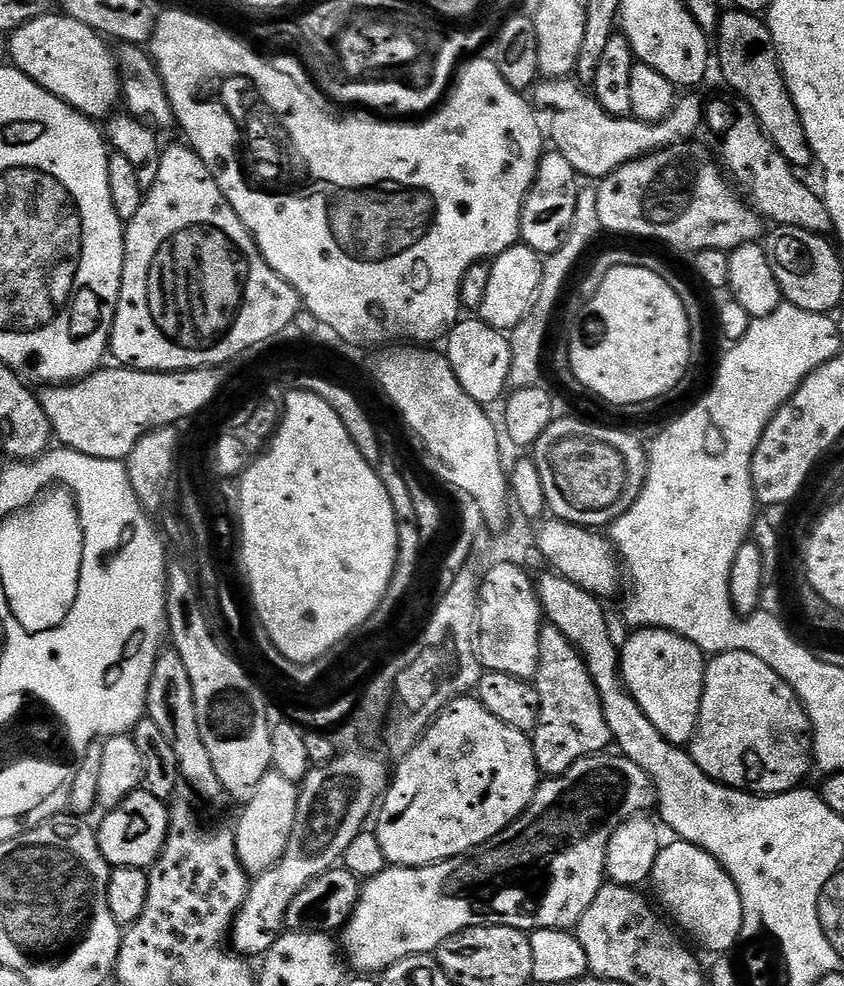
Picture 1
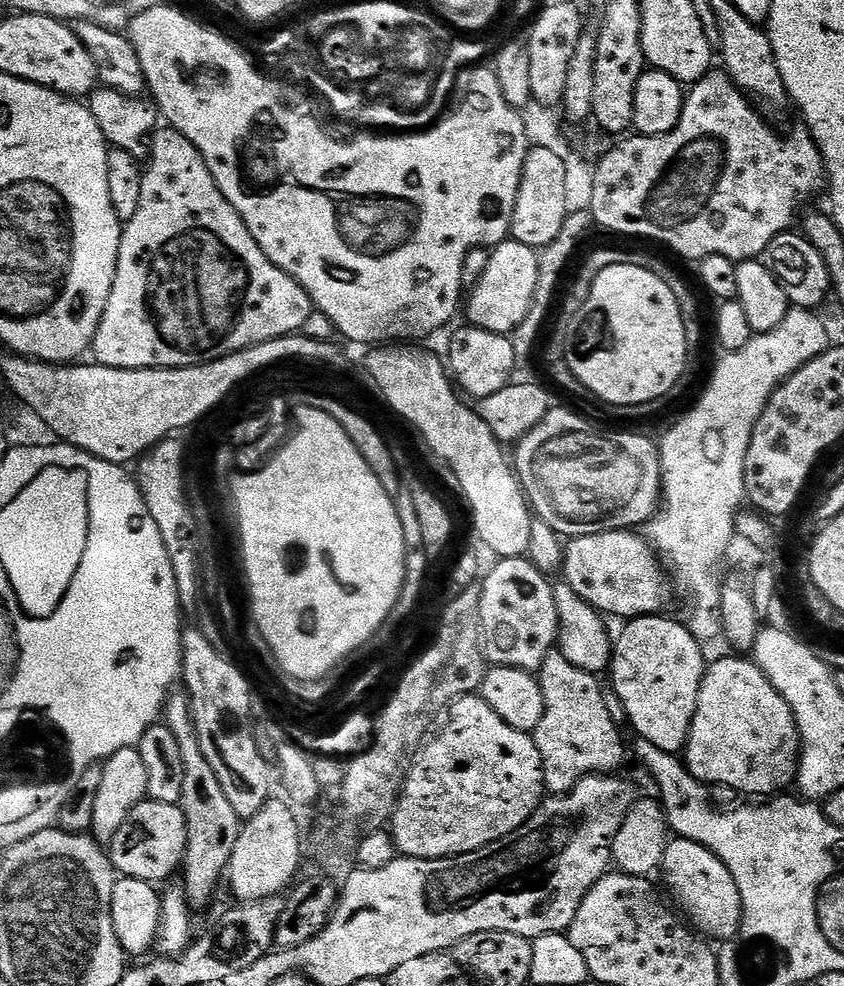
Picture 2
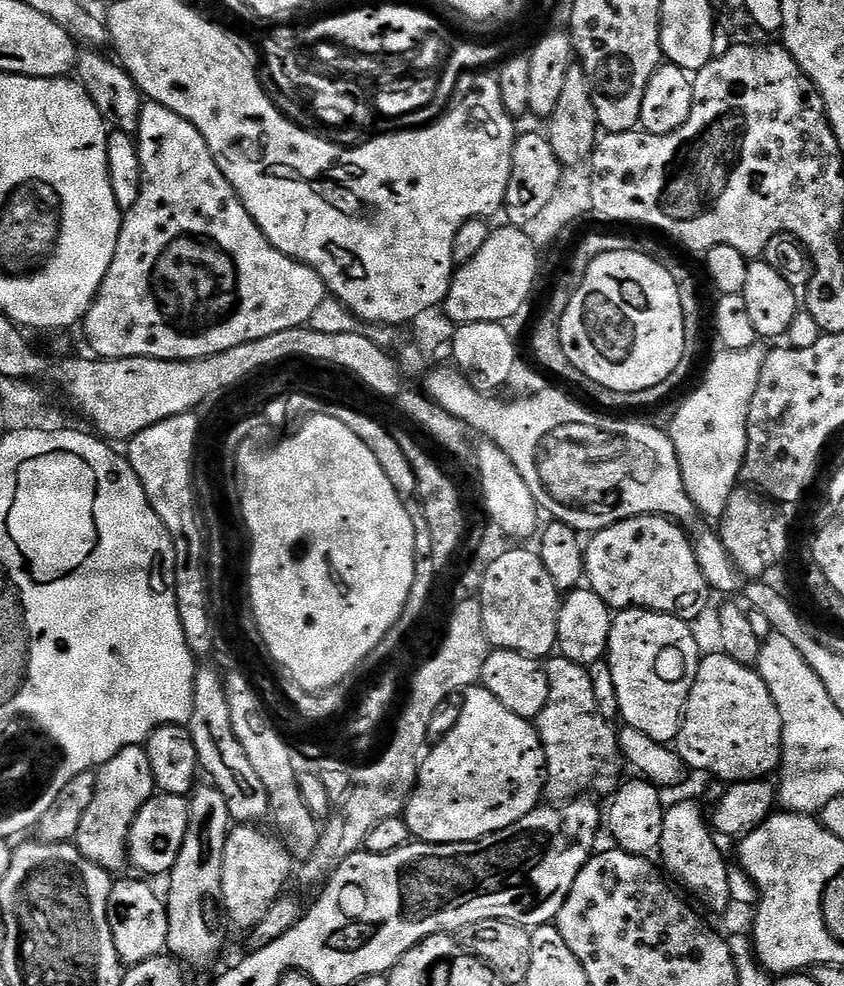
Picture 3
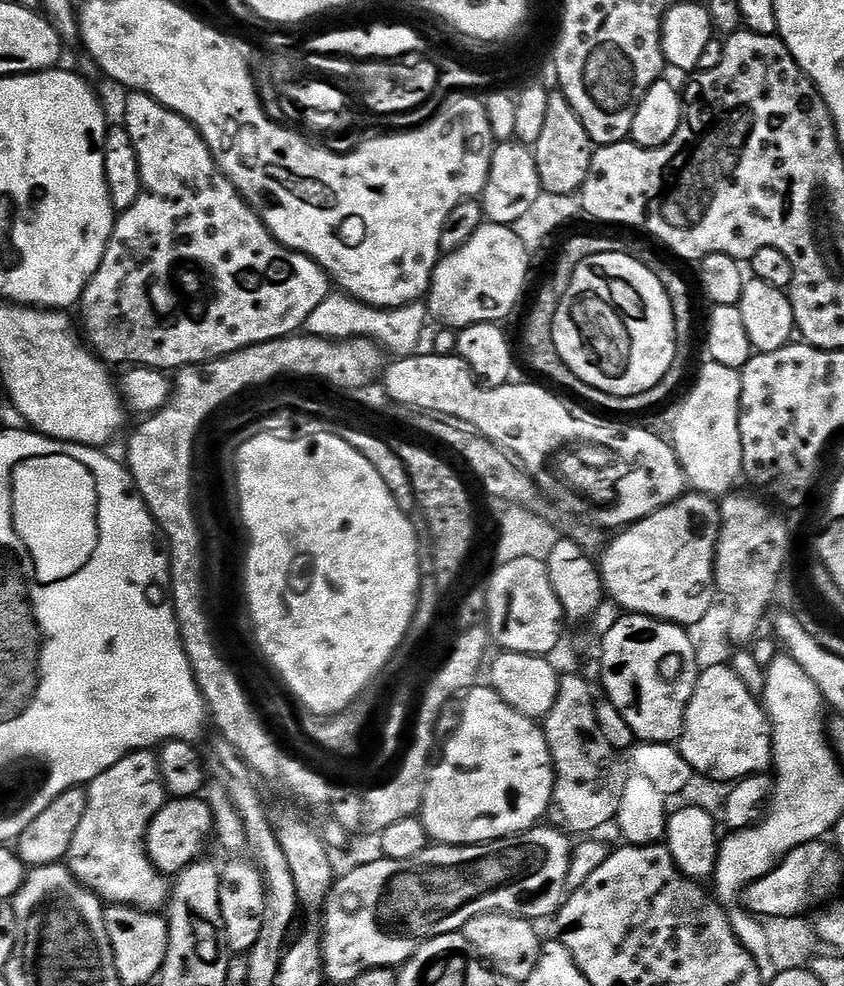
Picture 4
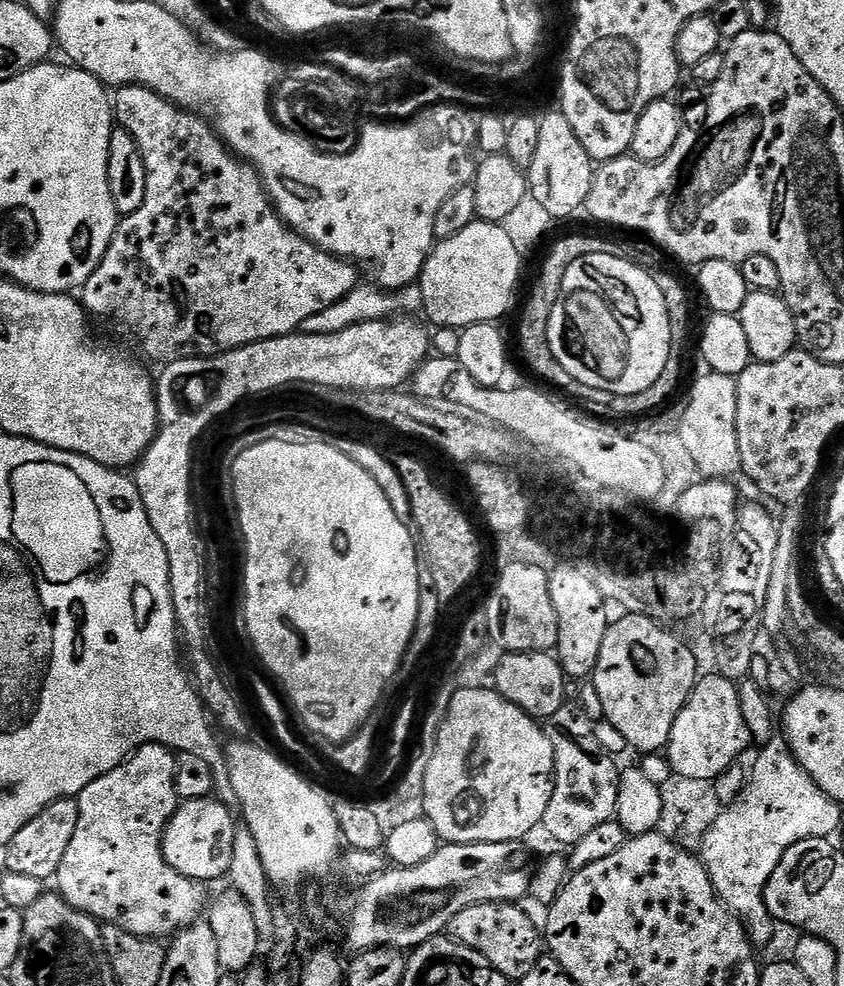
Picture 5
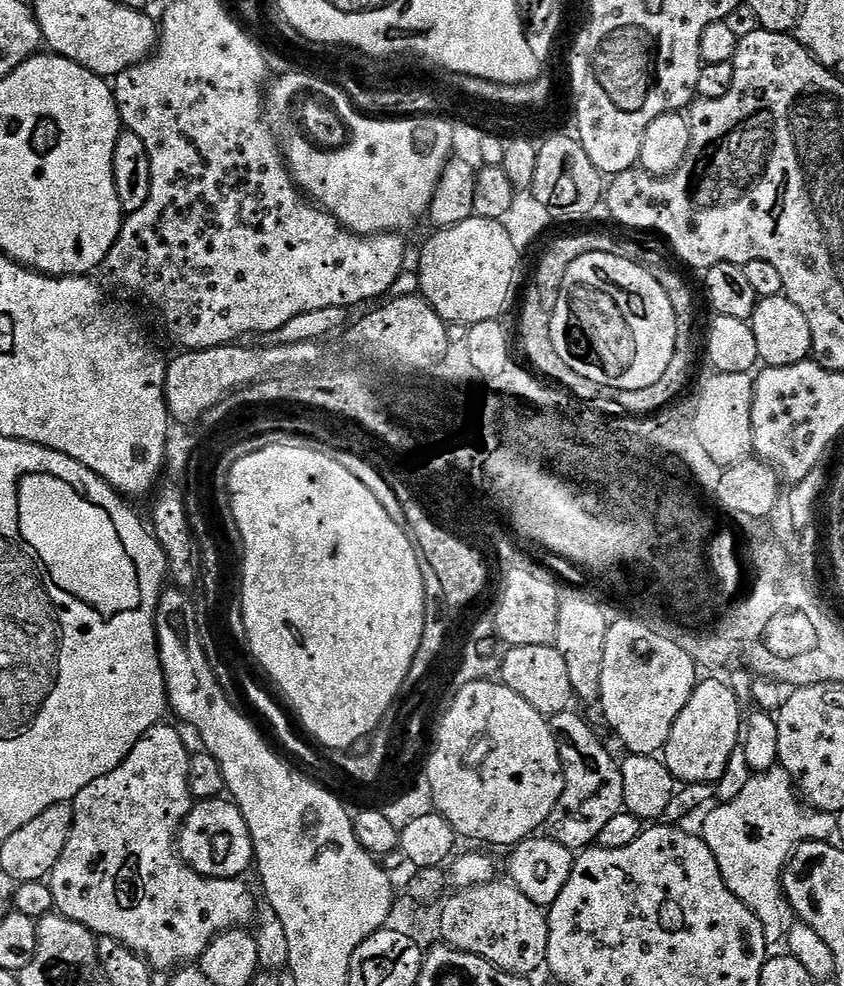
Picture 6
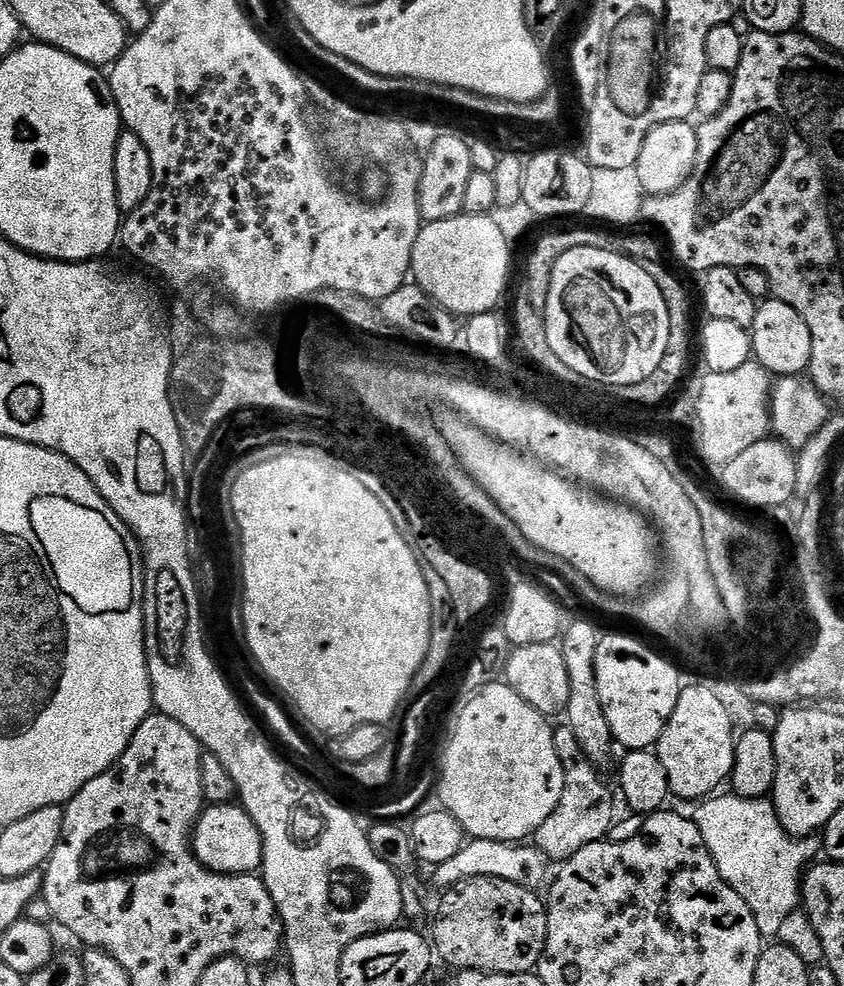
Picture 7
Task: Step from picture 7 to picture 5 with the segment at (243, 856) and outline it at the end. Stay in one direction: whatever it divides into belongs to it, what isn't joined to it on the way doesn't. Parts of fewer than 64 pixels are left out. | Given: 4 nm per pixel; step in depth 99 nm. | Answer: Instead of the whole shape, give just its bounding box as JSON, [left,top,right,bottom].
[164,798,238,882]

